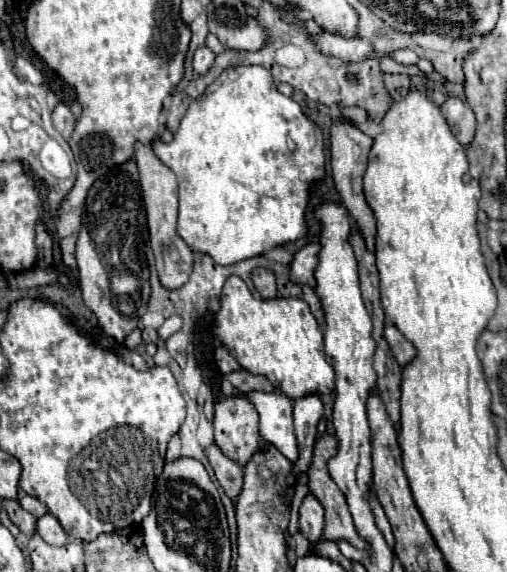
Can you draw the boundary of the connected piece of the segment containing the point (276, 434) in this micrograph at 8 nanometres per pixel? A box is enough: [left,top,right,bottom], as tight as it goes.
[244,392,298,462]

